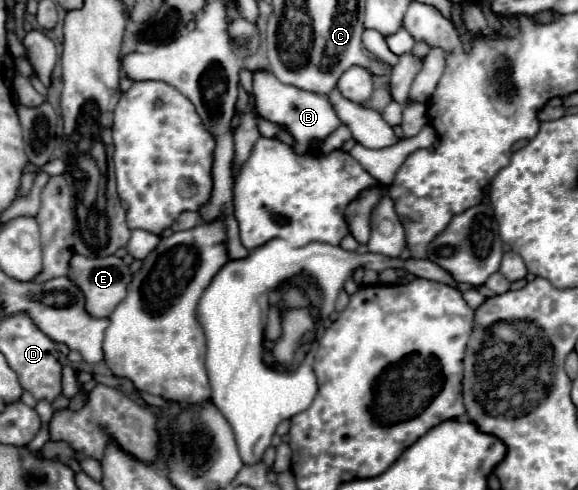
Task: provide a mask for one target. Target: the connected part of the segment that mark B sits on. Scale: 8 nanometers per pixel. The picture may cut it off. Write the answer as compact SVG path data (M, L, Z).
M257 70L253 74L253 94L257 96L257 112L261 118L267 118L273 124L279 124L287 128L297 140L295 152L305 154L307 148L313 148L315 138L325 140L335 128L339 128L341 120L337 120L337 114L333 112L331 104L325 100L325 96L317 96L313 92L301 92L297 88L289 88L287 84L281 84L273 72L269 70Z

